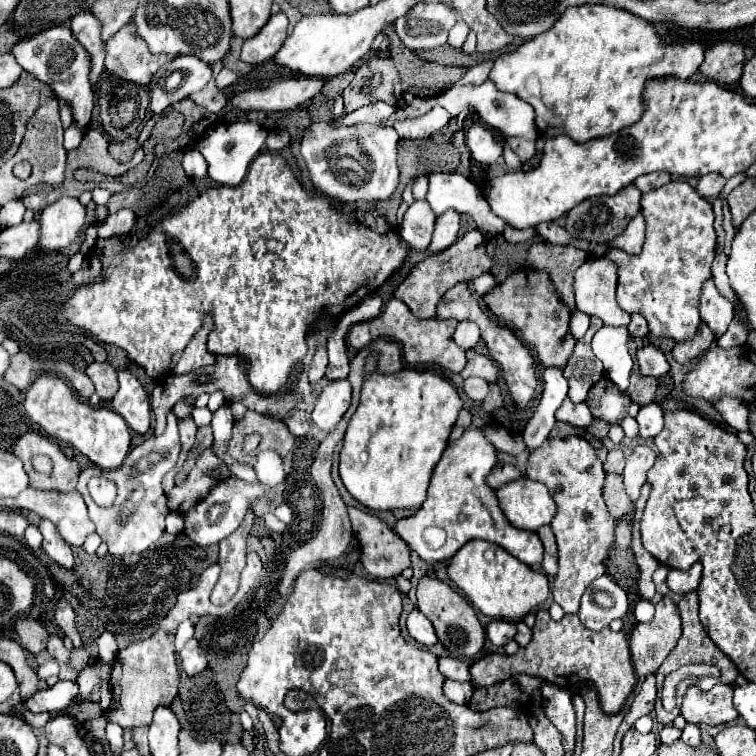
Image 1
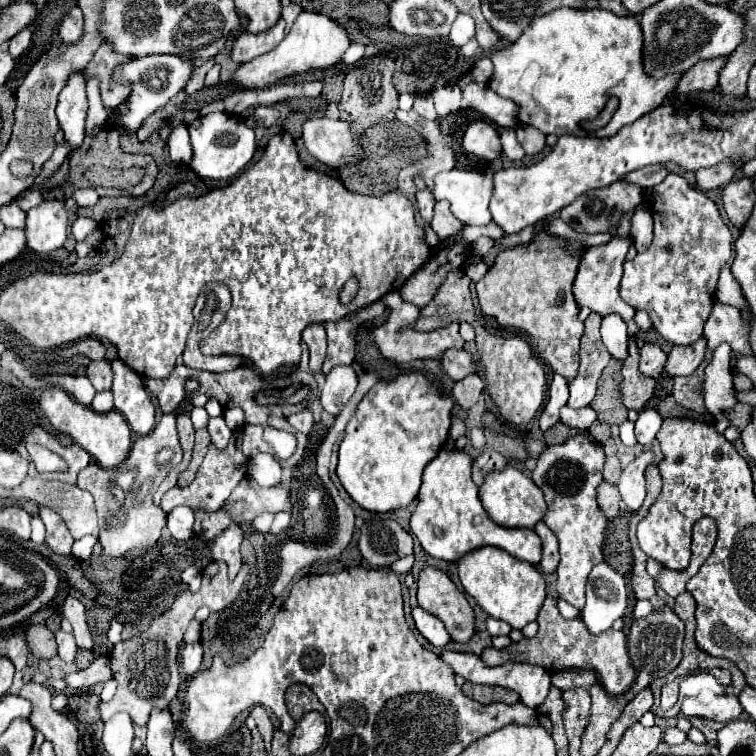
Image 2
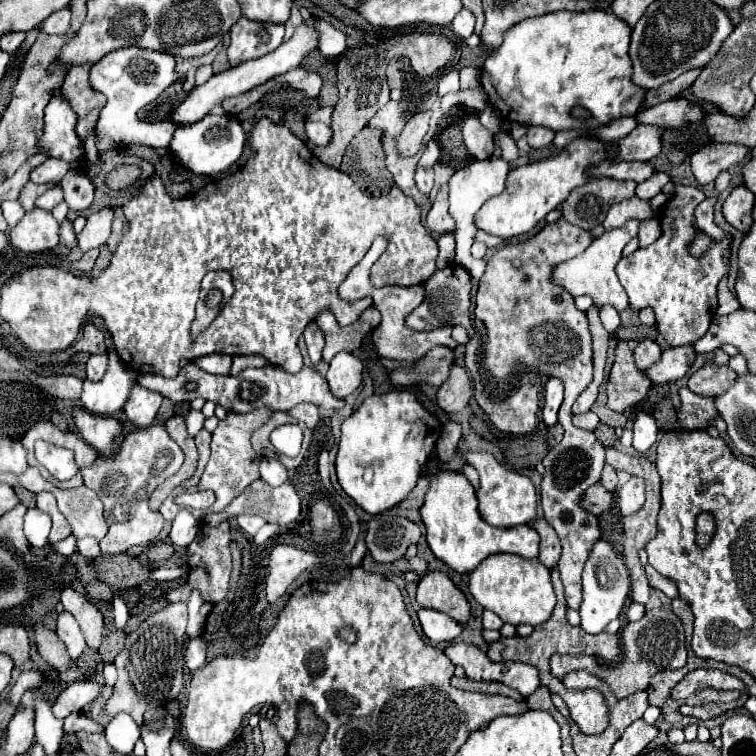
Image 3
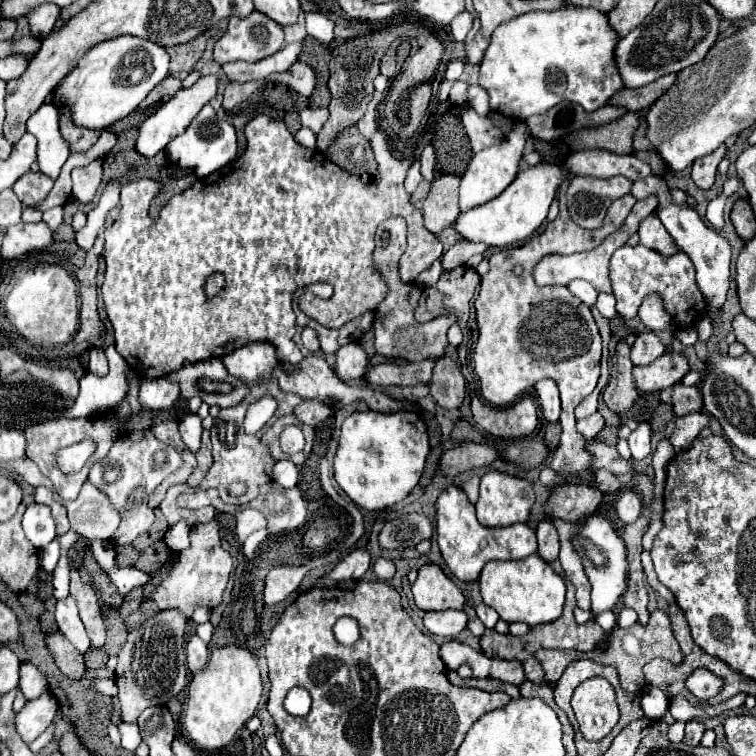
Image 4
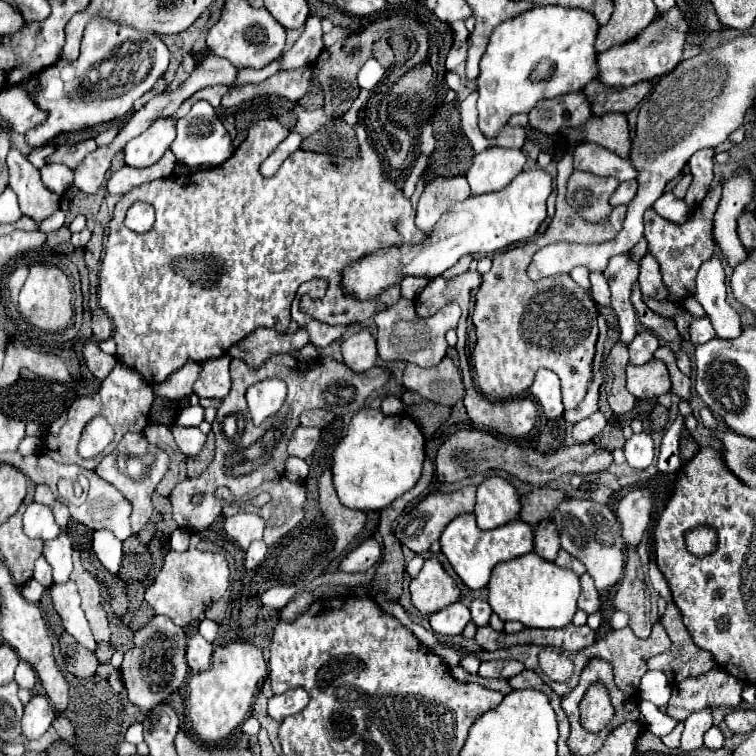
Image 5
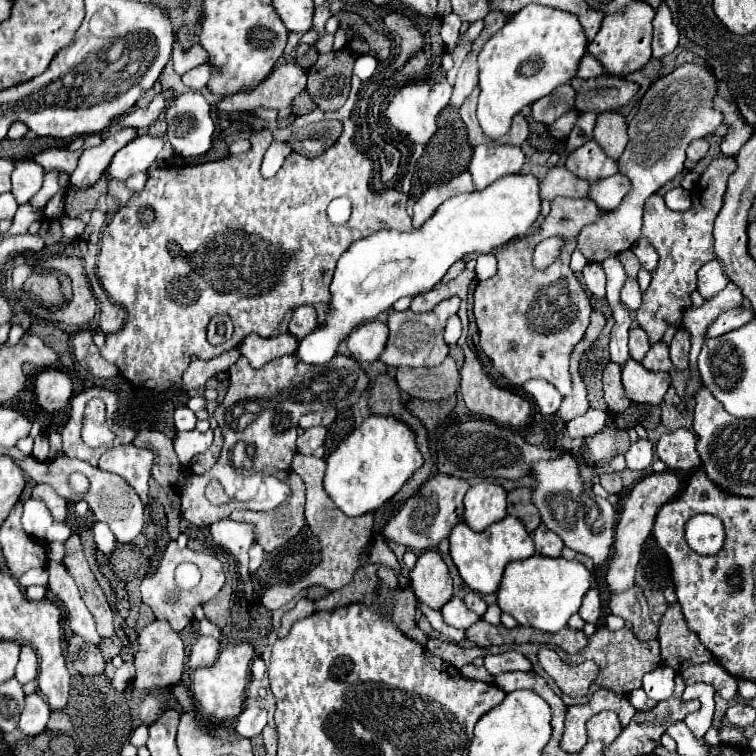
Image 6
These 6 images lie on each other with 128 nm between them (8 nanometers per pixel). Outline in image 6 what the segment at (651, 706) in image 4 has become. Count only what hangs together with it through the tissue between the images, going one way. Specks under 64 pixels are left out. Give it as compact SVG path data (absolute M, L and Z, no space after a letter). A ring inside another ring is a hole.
M660 664L656 670L648 672L642 678L642 690L654 702L668 700L672 696L672 690L674 690L674 676L676 676L676 672L670 666Z

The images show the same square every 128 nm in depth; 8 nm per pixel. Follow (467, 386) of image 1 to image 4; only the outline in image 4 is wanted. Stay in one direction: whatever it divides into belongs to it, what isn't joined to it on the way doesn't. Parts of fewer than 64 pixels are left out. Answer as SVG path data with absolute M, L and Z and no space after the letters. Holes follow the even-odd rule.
M448 356L436 360L428 388L436 404L446 410L460 408L466 396L466 380L460 372L460 366Z

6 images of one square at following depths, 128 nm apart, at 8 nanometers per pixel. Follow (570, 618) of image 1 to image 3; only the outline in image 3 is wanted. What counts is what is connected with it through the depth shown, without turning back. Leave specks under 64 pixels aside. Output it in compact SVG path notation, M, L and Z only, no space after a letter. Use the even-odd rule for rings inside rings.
M560 578L552 580L554 588L556 588L556 596L558 596L558 604L554 608L554 614L548 622L540 624L534 628L534 632L528 638L520 638L520 636L512 636L512 638L500 638L496 642L490 644L488 648L488 658L492 662L524 662L524 664L532 664L538 668L540 672L540 680L542 686L548 682L550 676L550 668L548 668L548 660L554 654L590 654L596 658L602 658L606 664L616 664L620 660L620 636L618 634L588 634L582 628L574 628L570 626L568 618L566 618L566 600L564 600L564 590L562 590L562 582Z

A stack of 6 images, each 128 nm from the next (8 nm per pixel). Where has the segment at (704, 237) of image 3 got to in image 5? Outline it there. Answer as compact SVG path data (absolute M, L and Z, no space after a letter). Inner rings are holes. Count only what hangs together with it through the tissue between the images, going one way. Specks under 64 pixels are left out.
M628 180L628 182L620 182L618 188L614 190L614 194L610 196L610 206L620 206L620 204L628 204L632 200L632 196L636 194L636 180ZM664 192L656 202L654 208L660 216L664 216L670 222L684 222L690 216L690 208L686 206L684 200L676 198L672 192ZM720 256L706 260L696 276L696 300L704 306L710 316L718 338L736 338L740 336L740 314L726 302L727 286L725 282L724 262Z

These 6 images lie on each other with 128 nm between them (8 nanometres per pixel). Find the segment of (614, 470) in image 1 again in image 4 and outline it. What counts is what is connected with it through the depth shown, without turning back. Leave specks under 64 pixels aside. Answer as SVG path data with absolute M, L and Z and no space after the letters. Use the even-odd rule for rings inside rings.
M600 470L594 474L596 476L596 482L598 482L598 488L604 492L604 494L612 494L612 492L618 492L620 490L620 482L618 478L608 472L608 470Z

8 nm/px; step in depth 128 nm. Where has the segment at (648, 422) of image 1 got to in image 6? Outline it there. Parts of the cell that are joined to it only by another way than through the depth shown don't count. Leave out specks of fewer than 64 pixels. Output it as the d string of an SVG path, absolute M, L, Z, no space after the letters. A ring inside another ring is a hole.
M638 440L626 452L626 464L630 470L646 470L650 468L654 458L654 446L648 440Z

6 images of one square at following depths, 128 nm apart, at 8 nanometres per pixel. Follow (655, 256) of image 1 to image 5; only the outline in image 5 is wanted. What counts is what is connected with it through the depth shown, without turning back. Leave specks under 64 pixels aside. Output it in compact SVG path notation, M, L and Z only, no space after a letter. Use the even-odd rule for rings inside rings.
M620 254L620 256L614 256L604 270L604 276L612 292L610 304L618 316L618 328L620 328L618 342L622 344L630 344L628 340L636 336L634 306L630 302L630 290L632 290L632 284L638 280L638 266L640 266L638 262L630 260L630 254Z

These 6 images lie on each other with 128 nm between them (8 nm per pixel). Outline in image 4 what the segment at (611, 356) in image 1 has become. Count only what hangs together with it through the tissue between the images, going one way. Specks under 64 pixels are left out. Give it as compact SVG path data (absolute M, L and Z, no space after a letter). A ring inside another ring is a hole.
M600 292L600 294L598 294L596 308L600 310L600 314L602 314L604 318L610 320L610 318L616 316L616 308L614 308L614 304L616 304L616 300L614 300L612 294L606 294L606 292Z

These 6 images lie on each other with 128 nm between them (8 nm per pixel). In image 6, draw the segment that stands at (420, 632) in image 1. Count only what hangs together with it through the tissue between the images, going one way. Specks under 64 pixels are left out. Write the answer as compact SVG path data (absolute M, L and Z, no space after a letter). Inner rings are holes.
M452 598L442 606L442 614L446 624L454 626L454 628L470 628L474 622L480 620L480 616L476 612L470 612L464 604L464 600L460 598Z

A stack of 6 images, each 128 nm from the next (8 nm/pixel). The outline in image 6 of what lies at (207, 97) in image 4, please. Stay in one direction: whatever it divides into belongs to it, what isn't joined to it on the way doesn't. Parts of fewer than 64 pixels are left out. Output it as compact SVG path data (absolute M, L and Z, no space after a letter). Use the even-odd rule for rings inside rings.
M148 134L132 140L130 144L126 144L122 150L114 154L112 162L104 170L104 178L108 178L110 182L112 180L122 182L136 172L146 172L156 160L158 152L162 150L162 144L164 144L162 138L158 136L152 138Z

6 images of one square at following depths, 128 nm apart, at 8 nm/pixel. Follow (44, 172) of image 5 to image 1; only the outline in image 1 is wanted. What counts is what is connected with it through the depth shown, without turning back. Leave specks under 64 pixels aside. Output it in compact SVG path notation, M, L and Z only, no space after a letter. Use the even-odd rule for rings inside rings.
M54 26L44 32L38 32L34 36L20 38L12 46L12 54L24 70L36 74L44 84L48 84L54 90L54 94L60 100L70 104L72 122L80 130L86 130L90 116L92 116L92 108L94 108L94 94L92 94L90 82L88 82L90 56L80 44L76 44L76 38L72 36L70 28L68 26Z

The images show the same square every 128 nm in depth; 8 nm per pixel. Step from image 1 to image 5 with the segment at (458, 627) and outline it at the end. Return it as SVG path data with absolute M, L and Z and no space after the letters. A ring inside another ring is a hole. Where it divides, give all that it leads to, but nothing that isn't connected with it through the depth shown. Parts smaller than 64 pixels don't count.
M426 558L420 574L410 582L412 604L422 614L434 614L460 598L460 590L452 576L442 568L438 558Z

